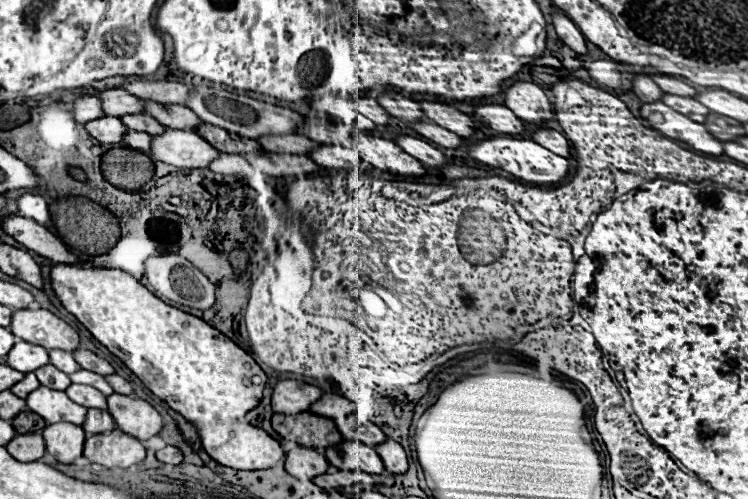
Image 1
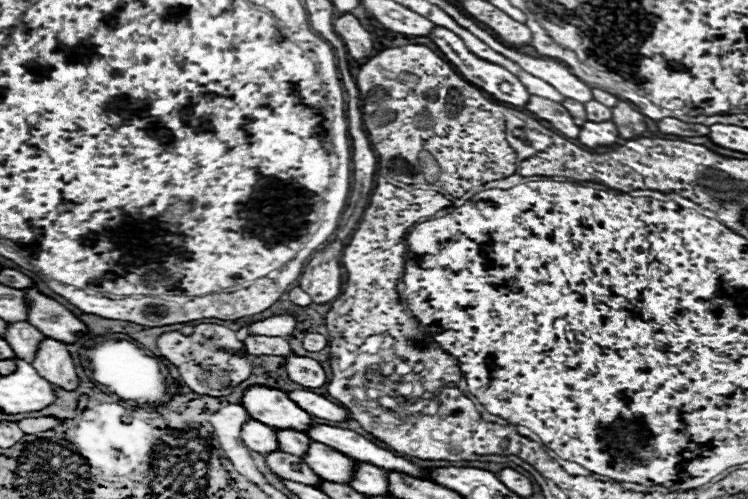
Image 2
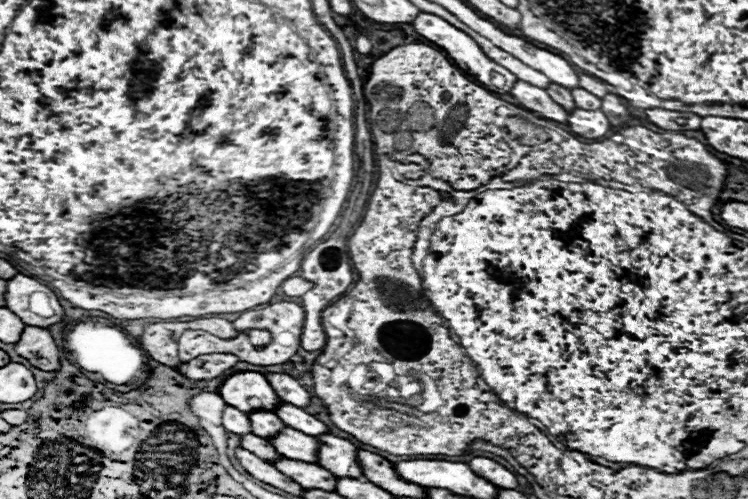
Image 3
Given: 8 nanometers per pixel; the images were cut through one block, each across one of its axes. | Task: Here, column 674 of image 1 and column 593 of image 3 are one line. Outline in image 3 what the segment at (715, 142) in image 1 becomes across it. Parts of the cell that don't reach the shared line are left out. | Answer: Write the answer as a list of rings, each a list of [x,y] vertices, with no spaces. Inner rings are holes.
[[[576,108],[568,114],[568,126],[574,134],[582,138],[604,138],[610,132],[610,122],[602,110],[582,110]]]

